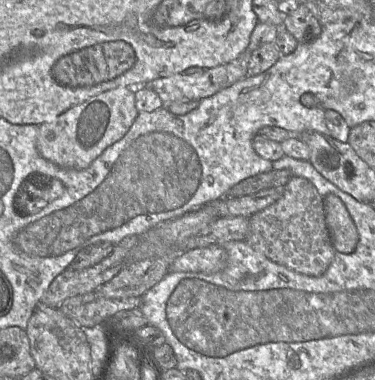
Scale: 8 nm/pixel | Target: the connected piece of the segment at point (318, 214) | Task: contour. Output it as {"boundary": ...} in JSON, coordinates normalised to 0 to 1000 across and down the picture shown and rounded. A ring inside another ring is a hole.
{"boundary":[[[781,461],[757,489],[755,513],[728,537],[675,563],[664,574],[664,608],[651,629],[667,647],[712,679],[787,716],[821,726],[856,726],[891,682],[891,655],[872,600],[864,518],[821,471]]]}

